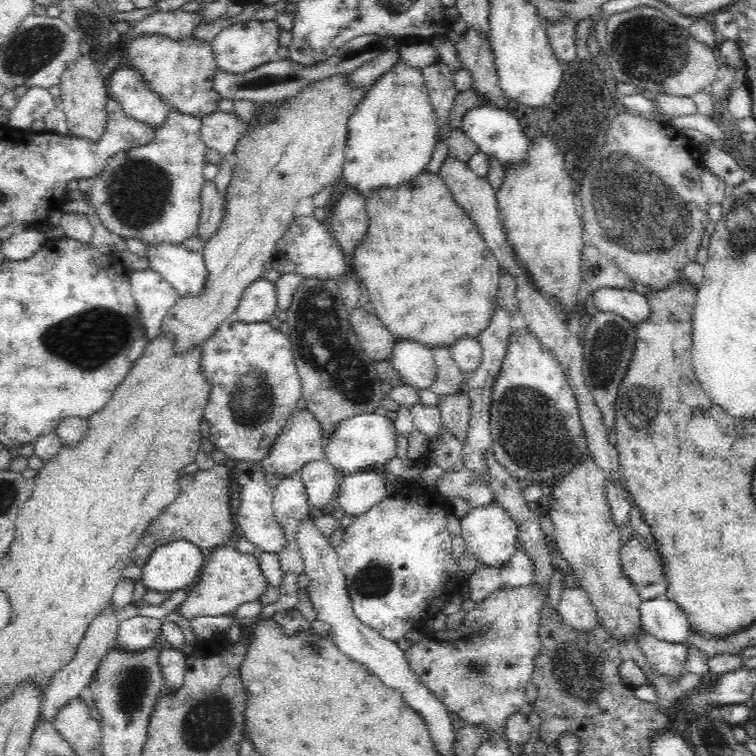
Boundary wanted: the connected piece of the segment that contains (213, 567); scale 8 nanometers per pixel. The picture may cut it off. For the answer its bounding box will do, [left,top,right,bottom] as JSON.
[179,544,269,618]

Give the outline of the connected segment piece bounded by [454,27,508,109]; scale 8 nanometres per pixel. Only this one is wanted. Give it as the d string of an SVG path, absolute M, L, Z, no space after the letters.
M468 27L454 44L457 57L472 75L472 87L483 94L491 102L484 105L492 105L498 109L506 109L508 99L503 95L496 72L494 55L491 51L489 39L480 31Z

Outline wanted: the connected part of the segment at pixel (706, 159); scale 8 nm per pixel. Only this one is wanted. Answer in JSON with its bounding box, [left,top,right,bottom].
[703,144,746,189]

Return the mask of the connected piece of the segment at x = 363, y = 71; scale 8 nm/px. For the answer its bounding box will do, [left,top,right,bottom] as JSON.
[347,47,399,88]

